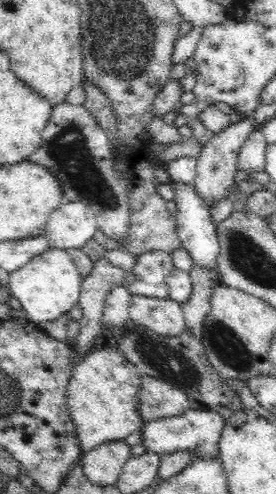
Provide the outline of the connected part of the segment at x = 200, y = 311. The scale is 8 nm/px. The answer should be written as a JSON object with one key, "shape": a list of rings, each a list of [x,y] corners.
{"shape":[[[193,267],[190,271],[192,289],[189,298],[182,302],[182,315],[186,321],[186,331],[195,340],[203,340],[203,322],[210,309],[210,298],[217,280],[212,280],[212,274],[199,267]]]}

